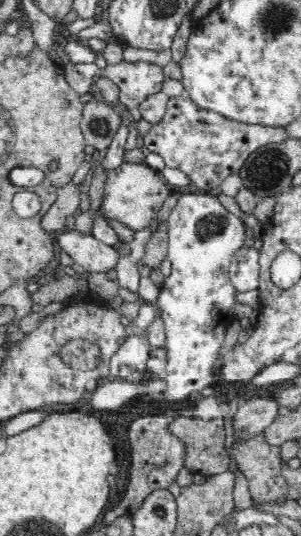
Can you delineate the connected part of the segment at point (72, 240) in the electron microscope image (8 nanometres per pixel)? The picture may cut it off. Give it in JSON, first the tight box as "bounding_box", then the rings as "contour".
{"bounding_box":[55,229,121,273],"contour":[[[75,229],[57,231],[55,243],[65,251],[74,262],[86,271],[102,273],[115,267],[121,257],[112,247],[99,241],[95,236],[79,233]]]}

